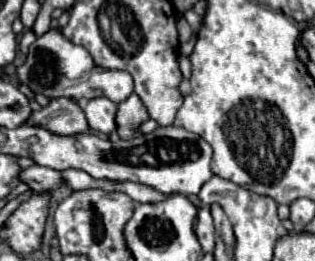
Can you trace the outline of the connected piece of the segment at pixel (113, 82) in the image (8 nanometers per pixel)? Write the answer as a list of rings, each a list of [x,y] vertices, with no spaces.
[[[50,28],[46,34],[38,36],[30,46],[28,46],[28,54],[26,60],[16,68],[16,80],[18,84],[28,86],[34,94],[44,94],[46,98],[72,98],[72,100],[80,100],[80,98],[110,98],[112,102],[122,102],[126,100],[132,92],[132,78],[128,72],[124,70],[108,70],[102,68],[94,62],[94,58],[90,56],[90,52],[80,46],[80,44],[72,44],[60,28]]]

